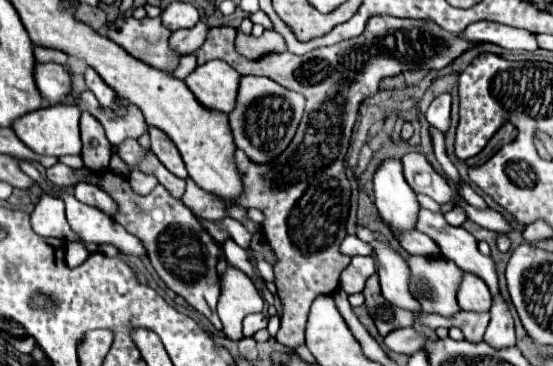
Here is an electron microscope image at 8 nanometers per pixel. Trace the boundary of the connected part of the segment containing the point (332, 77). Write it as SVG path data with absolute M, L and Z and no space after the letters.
M372 16L360 36L334 46L318 48L304 56L290 52L270 54L260 62L238 56L234 38L234 28L212 28L206 42L196 50L198 66L208 60L224 60L240 76L266 76L284 88L298 90L306 98L306 110L298 132L272 166L254 166L252 162L246 162L242 150L234 150L234 162L246 190L246 194L242 192L242 196L236 198L236 204L242 208L258 208L264 214L262 236L276 256L272 266L274 284L284 308L276 340L286 348L296 350L304 344L306 318L312 300L320 294L332 294L338 288L340 272L352 260L338 254L338 246L346 238L350 208L350 182L344 174L344 156L360 104L380 90L384 78L414 70L442 70L470 50L474 42L464 40L460 34L446 32L432 20L396 16Z

